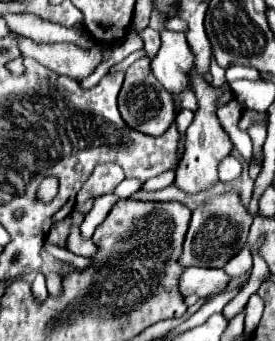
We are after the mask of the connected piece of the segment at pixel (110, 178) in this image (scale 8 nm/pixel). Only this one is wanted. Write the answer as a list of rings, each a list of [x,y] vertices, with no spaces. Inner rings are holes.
[[[101,164],[93,170],[93,174],[87,178],[87,182],[81,186],[77,194],[77,204],[85,204],[87,200],[95,200],[103,194],[115,192],[117,184],[123,180],[123,170],[117,164]]]

